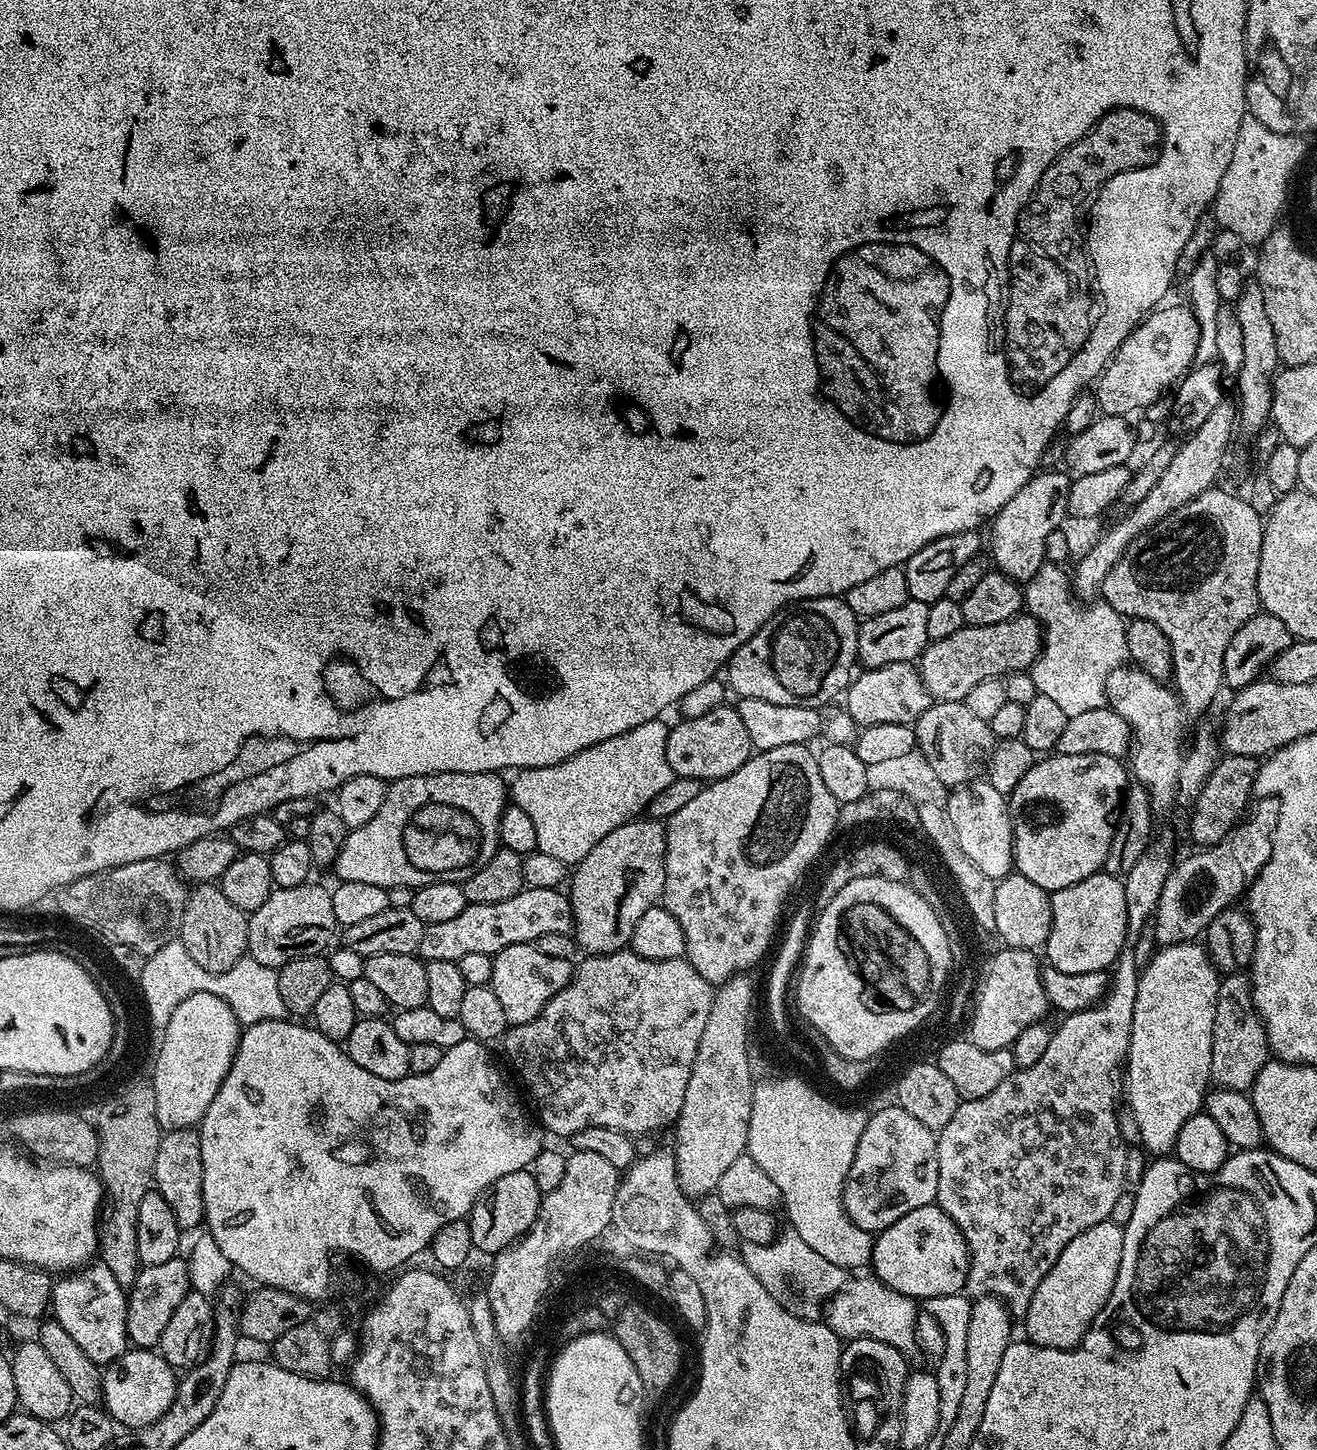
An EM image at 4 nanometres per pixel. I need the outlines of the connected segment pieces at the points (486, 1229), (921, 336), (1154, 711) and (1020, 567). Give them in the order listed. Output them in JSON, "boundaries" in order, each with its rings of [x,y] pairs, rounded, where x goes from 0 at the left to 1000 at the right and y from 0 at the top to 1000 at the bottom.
{"boundaries":[[[[399,807],[390,810],[381,810],[381,812],[378,812],[378,815],[375,815],[370,822],[367,822],[361,827],[361,831],[358,832],[358,837],[355,839],[357,851],[358,852],[359,861],[362,864],[371,863],[371,865],[376,865],[392,857],[396,852],[399,852],[402,848],[402,846],[410,834],[411,827],[412,823],[409,821],[409,815],[405,815],[403,808]]],[[[655,168],[647,174],[642,174],[632,183],[618,216],[617,233],[620,235],[620,252],[623,257],[625,270],[640,284],[642,289],[648,290],[649,292],[664,299],[667,302],[681,305],[702,303],[710,297],[714,292],[715,283],[715,277],[711,277],[711,242],[715,240],[712,219],[714,214],[719,212],[721,209],[721,197],[719,192],[715,192],[714,184],[702,174],[690,168]]],[[[853,459],[844,465],[839,472],[841,485],[860,502],[858,532],[862,540],[873,548],[879,561],[907,550],[920,532],[921,525],[914,524],[920,519],[920,510],[911,508],[908,517],[899,517],[899,496],[901,492],[895,480],[886,471],[873,468],[866,461]]],[[[803,324],[794,325],[797,326],[790,325],[781,331],[779,335],[776,335],[776,338],[773,338],[773,341],[770,341],[770,343],[767,343],[767,346],[764,346],[764,349],[761,349],[761,352],[757,353],[752,359],[752,365],[753,364],[752,386],[759,394],[764,395],[767,399],[772,401],[780,401],[785,399],[789,392],[794,388],[794,371],[797,371],[799,366],[806,363],[809,361],[807,359],[809,359],[811,356],[811,341],[815,329],[810,325],[808,325],[809,326],[800,326]]]]}

